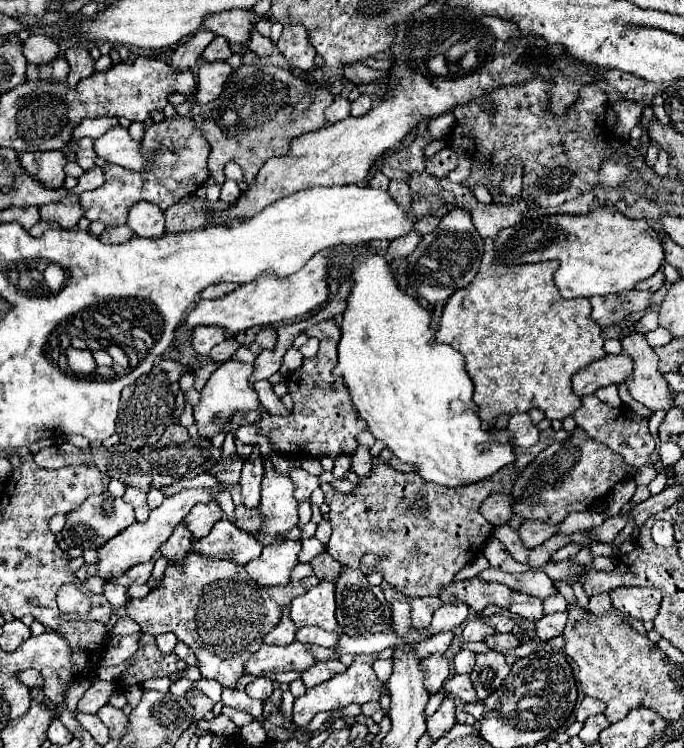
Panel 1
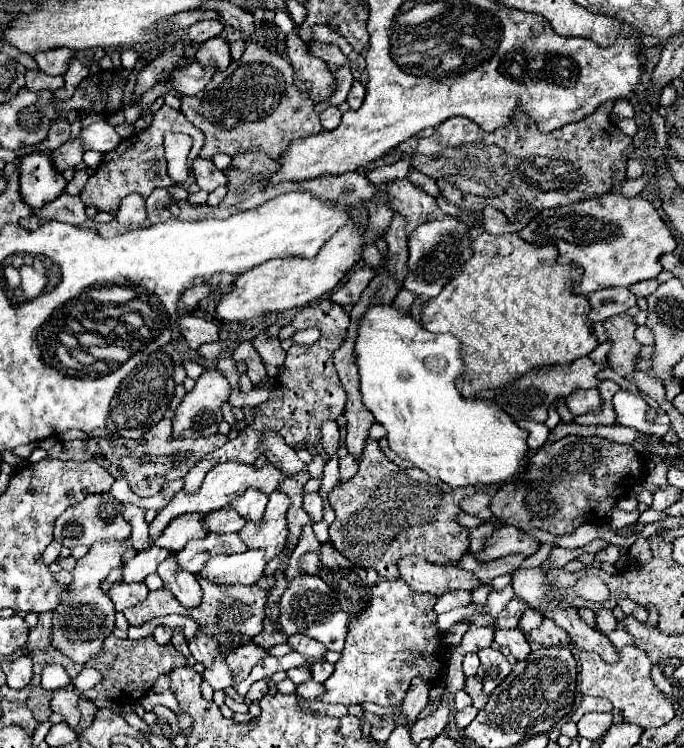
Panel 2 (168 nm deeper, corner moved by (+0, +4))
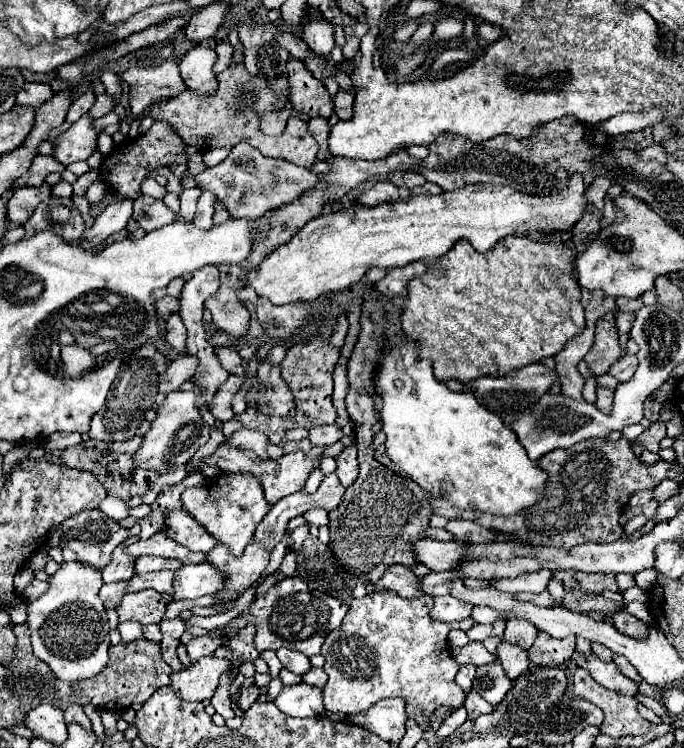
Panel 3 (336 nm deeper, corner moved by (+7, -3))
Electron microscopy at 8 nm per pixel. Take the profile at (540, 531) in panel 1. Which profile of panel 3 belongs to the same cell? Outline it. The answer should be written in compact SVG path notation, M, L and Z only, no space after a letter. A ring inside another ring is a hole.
M423 538L419 542L413 542L413 550L421 564L429 566L431 570L457 570L463 562L463 558L469 554L467 548L463 548L459 542L439 542L431 538Z

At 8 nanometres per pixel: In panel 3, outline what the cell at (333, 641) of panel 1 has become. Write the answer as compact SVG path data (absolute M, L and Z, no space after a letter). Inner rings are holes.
M279 648L279 650L277 650L277 656L279 656L281 664L283 664L287 670L291 670L293 674L303 676L303 674L311 668L309 658L307 658L307 656L303 656L301 652L291 650L291 648Z

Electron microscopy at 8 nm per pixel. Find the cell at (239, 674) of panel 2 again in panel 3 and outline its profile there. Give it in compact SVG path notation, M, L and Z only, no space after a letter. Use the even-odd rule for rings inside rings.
M207 656L205 660L199 660L189 668L171 674L171 688L183 700L191 702L211 700L219 686L219 676L229 668L231 668L229 660Z

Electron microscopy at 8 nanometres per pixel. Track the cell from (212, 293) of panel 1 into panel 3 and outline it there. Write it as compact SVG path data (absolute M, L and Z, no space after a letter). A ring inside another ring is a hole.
M165 296L165 298L161 298L161 300L157 300L157 314L163 318L163 320L167 320L171 314L177 314L179 312L179 298L169 298L169 296Z

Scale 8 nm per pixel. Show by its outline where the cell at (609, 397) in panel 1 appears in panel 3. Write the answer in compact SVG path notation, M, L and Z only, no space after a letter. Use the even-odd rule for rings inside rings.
M597 388L597 400L595 400L595 408L601 412L611 412L611 402L613 402L613 390L609 388Z

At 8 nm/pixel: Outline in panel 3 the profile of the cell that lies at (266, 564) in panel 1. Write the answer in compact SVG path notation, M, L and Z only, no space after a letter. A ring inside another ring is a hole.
M211 562L201 564L189 564L177 570L177 588L173 598L185 600L185 598L199 598L205 594L217 594L225 588L227 576L213 566Z

